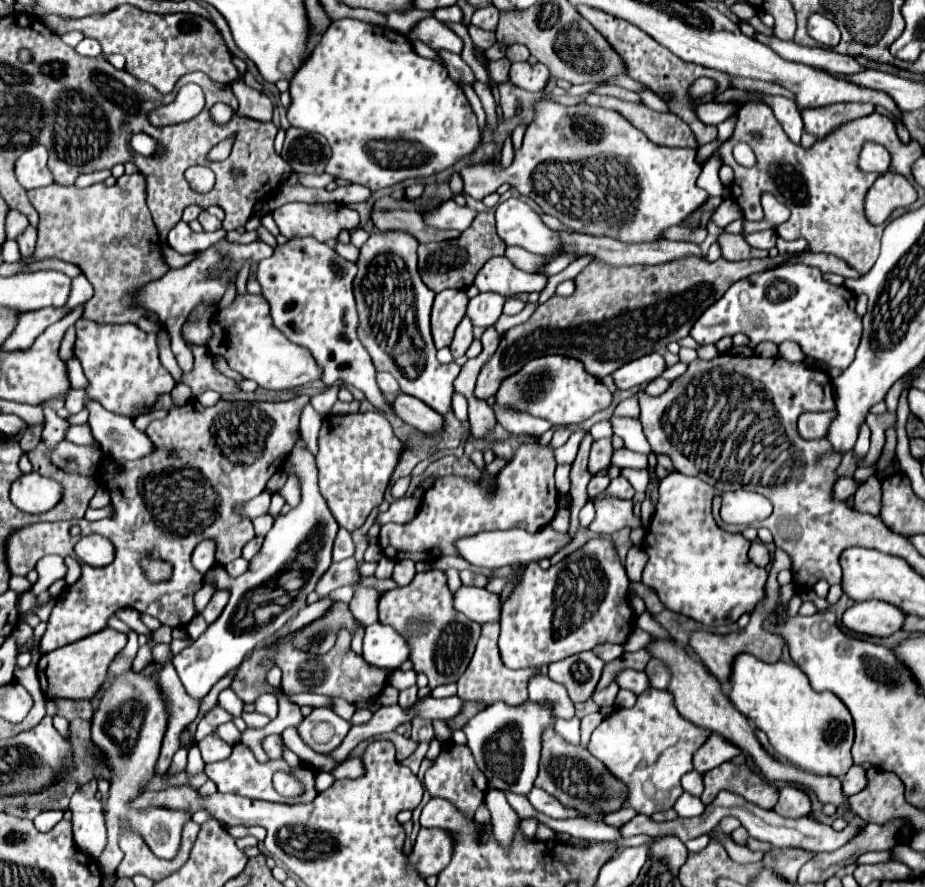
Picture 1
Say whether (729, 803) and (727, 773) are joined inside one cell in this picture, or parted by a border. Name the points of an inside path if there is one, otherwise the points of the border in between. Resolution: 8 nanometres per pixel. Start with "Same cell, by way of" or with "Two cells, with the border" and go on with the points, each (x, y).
Two cells, with the border (706, 805), (710, 805), (720, 792), (727, 790), (728, 792), (739, 794), (744, 800), (760, 808), (773, 810)

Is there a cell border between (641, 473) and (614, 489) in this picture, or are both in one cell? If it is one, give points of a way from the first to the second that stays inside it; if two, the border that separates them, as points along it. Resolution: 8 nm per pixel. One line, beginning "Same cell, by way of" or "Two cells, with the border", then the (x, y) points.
Two cells, with the border (621, 475), (624, 475), (631, 482), (631, 485), (634, 487), (635, 492)

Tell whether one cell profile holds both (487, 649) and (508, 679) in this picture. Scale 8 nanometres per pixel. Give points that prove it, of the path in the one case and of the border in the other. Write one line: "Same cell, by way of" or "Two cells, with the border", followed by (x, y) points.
Same cell, by way of (494, 662)

